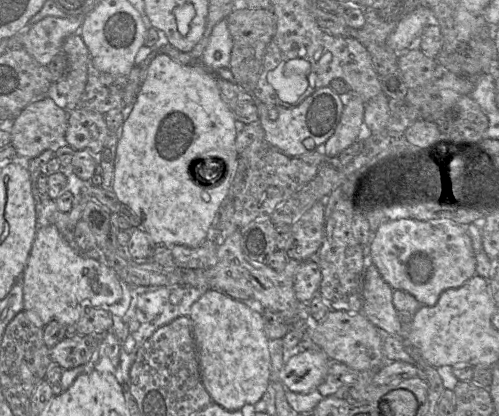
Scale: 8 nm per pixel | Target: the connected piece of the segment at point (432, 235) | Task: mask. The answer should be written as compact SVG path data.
M402 218L382 223L372 234L368 263L377 268L383 280L393 290L406 291L425 306L434 306L442 292L461 287L476 274L476 259L471 237L465 226L449 219L421 221Z

